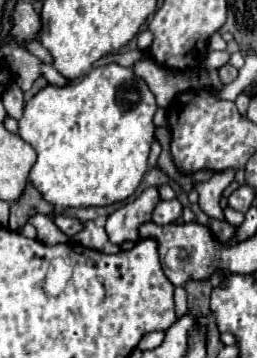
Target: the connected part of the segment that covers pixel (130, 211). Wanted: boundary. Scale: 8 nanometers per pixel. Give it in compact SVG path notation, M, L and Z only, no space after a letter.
M148 188L144 190L134 202L128 202L126 206L118 208L114 214L106 220L106 232L112 244L122 244L124 240L138 240L138 226L142 222L150 220L152 208L160 202L158 190Z

